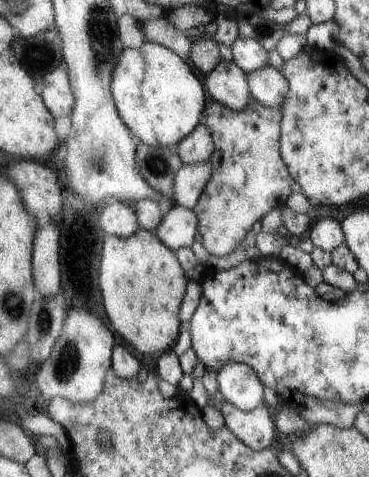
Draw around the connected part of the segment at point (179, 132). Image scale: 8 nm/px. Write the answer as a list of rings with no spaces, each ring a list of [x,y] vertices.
[[[145,42],[141,49],[126,47],[121,63],[113,77],[113,93],[116,96],[117,108],[124,117],[125,124],[131,129],[136,138],[141,139],[150,147],[172,147],[176,149],[180,143],[189,138],[197,127],[201,126],[207,105],[207,87],[193,71],[183,56],[176,51],[158,43]]]

